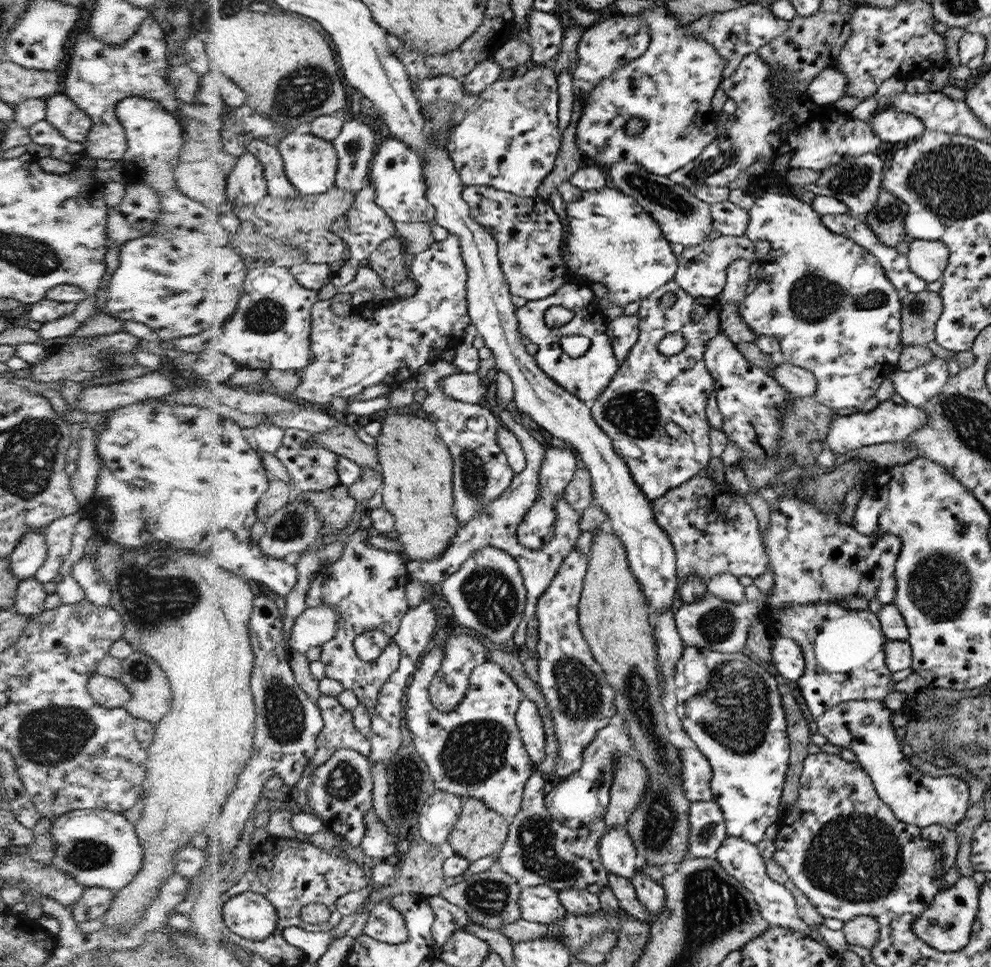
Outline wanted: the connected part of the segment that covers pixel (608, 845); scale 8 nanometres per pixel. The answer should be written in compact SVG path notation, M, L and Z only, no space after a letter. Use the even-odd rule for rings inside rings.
M625 826L607 828L600 841L601 861L609 872L631 879L637 872L637 850Z

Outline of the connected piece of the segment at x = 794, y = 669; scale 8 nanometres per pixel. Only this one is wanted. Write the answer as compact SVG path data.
M774 638L771 662L783 680L796 682L805 672L805 655L801 644L790 638Z

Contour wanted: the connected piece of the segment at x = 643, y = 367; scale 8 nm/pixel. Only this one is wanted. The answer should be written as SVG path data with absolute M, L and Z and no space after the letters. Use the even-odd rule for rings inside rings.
M673 280L654 291L650 297L641 302L638 311L639 337L631 348L628 358L621 363L616 376L602 391L601 396L589 404L598 426L601 426L612 439L614 450L625 459L624 463L632 472L632 478L637 481L637 485L651 502L666 495L670 490L677 489L677 486L684 485L686 481L692 480L702 468L707 468L706 464L710 460L708 434L711 426L708 424L706 409L715 379L706 365L704 354L708 342L722 332L719 323L721 309L722 304L717 299L694 298ZM665 294L673 294L676 297L676 302L668 308L660 307L660 299ZM670 332L682 332L687 343L680 353L665 356L658 351L658 342ZM668 422L680 426L682 431L677 438L673 438L666 431L664 426Z

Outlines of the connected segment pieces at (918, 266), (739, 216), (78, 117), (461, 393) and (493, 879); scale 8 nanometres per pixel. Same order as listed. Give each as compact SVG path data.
M915 240L910 243L906 256L910 270L930 283L943 275L949 254L950 251L943 242Z
M725 200L711 205L713 230L723 235L742 236L752 218L751 212L738 208L733 202Z
M62 90L52 97L48 97L46 102L45 119L70 142L81 142L86 145L87 136L92 128L90 117L80 110Z
M458 372L451 377L446 377L441 382L441 388L450 398L456 398L460 402L478 403L488 392L489 383L478 372Z
M493 866L487 871L468 876L462 882L447 887L441 895L462 907L462 910L466 910L470 922L498 931L501 926L521 919L521 893L522 886L516 878L512 878L498 866Z

